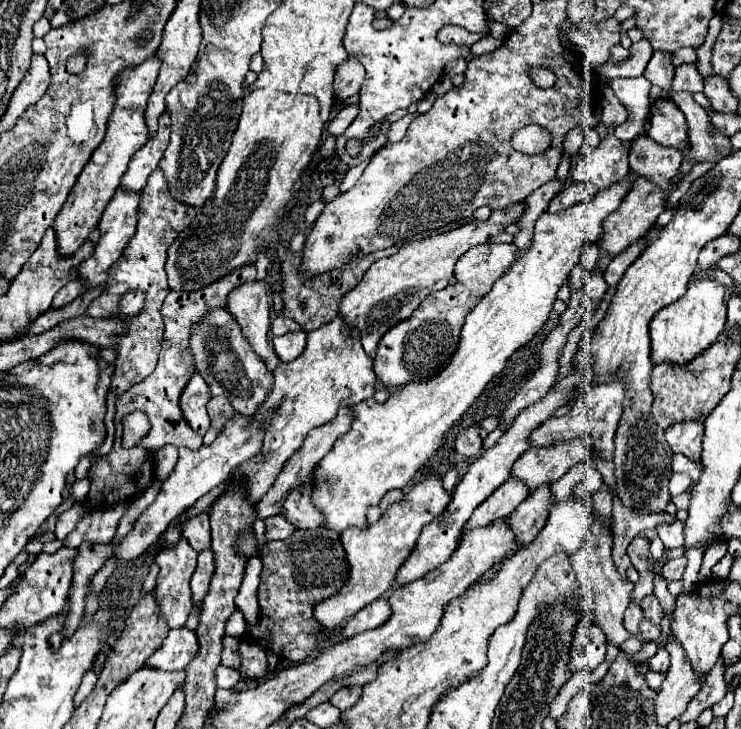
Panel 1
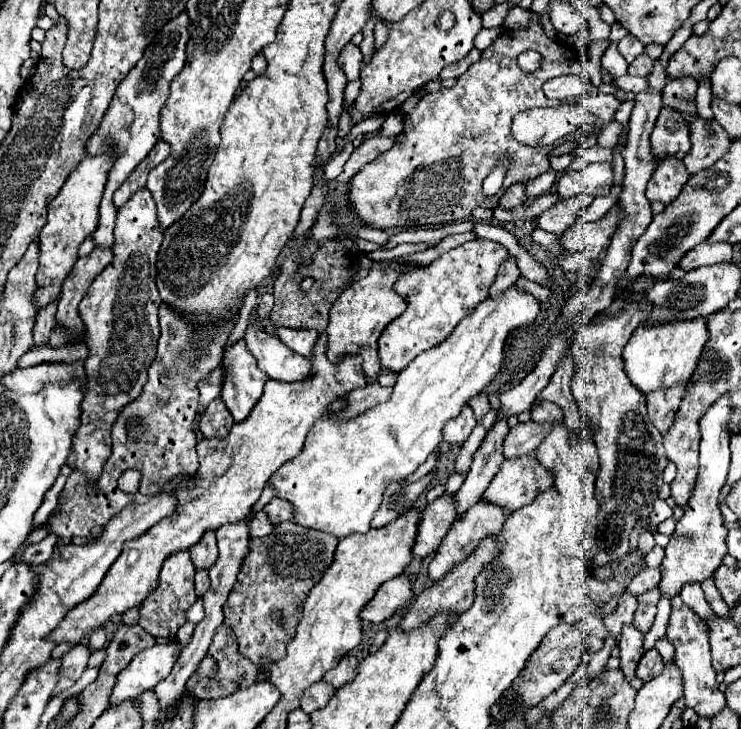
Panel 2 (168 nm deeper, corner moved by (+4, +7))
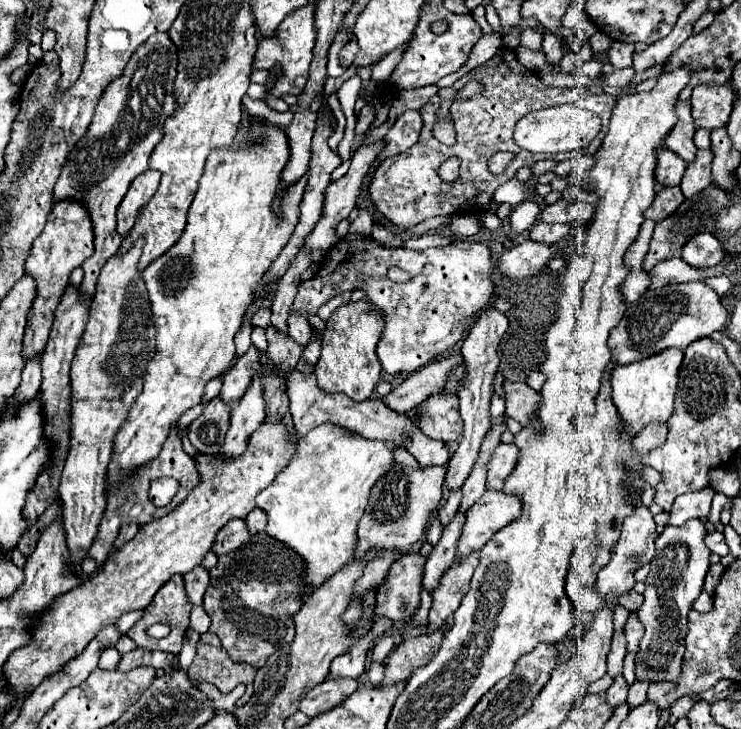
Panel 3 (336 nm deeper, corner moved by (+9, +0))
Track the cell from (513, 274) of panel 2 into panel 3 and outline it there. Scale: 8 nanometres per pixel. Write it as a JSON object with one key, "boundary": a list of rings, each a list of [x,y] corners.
{"boundary":[[[487,309],[481,313],[479,321],[473,325],[473,329],[469,331],[467,339],[461,345],[461,353],[465,357],[465,385],[461,387],[459,399],[461,399],[461,419],[463,419],[463,439],[457,447],[457,451],[453,453],[449,465],[447,465],[447,479],[445,485],[449,491],[455,491],[459,487],[463,487],[463,483],[467,481],[471,469],[473,469],[473,461],[477,461],[477,453],[481,447],[481,441],[485,437],[485,433],[491,427],[491,413],[489,413],[489,401],[491,401],[491,393],[493,393],[493,375],[497,371],[499,365],[499,357],[497,357],[497,345],[503,339],[505,331],[507,331],[507,317],[495,309]]]}

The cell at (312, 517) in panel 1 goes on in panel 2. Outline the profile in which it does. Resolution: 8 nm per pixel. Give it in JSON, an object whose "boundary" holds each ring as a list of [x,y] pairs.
{"boundary":[[[272,498],[272,502],[268,502],[264,506],[264,510],[268,512],[270,520],[276,522],[276,524],[286,522],[286,520],[294,520],[294,510],[284,498]]]}

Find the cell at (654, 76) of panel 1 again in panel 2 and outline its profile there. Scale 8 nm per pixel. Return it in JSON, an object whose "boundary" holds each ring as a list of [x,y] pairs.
{"boundary":[[[642,54],[628,66],[628,74],[632,74],[632,76],[648,76],[652,66],[654,66],[654,60],[648,54]]]}

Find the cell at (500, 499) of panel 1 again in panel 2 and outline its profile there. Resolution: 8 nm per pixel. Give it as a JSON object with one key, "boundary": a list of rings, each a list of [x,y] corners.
{"boundary":[[[482,500],[476,502],[474,508],[466,510],[466,514],[462,514],[460,520],[456,520],[456,522],[452,524],[450,532],[448,532],[446,538],[442,540],[442,544],[440,544],[440,548],[436,550],[436,556],[432,558],[430,568],[428,568],[428,570],[430,570],[430,578],[432,578],[434,582],[438,582],[438,580],[440,580],[444,574],[448,574],[454,566],[458,566],[460,562],[464,562],[464,560],[474,552],[474,548],[478,546],[480,538],[500,532],[504,520],[506,520],[506,514],[504,514],[504,510],[498,510],[498,506],[490,506],[488,502],[482,502]]]}

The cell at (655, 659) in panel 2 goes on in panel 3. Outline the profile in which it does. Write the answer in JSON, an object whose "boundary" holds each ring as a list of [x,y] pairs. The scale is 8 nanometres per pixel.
{"boundary":[[[635,681],[629,687],[629,697],[627,697],[629,709],[635,709],[637,705],[643,705],[647,701],[647,687],[649,687],[649,681]]]}

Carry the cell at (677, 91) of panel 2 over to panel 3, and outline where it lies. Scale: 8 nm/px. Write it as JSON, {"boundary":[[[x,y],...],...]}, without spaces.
{"boundary":[[[687,101],[677,103],[677,125],[671,129],[671,133],[665,139],[665,145],[677,153],[687,165],[693,163],[693,157],[697,153],[697,147],[693,145],[693,117],[691,117],[691,105]]]}

